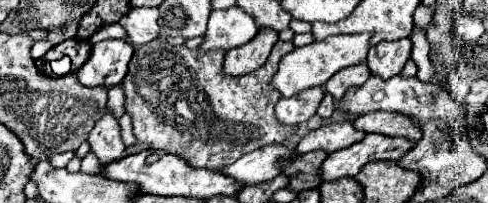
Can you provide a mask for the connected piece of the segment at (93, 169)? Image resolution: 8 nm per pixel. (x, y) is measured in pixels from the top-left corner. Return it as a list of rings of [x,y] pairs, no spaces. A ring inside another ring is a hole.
[[[89,151],[89,153],[82,159],[80,171],[90,175],[103,176],[103,172],[100,171],[100,169],[101,164],[99,163],[99,160],[91,151]]]

